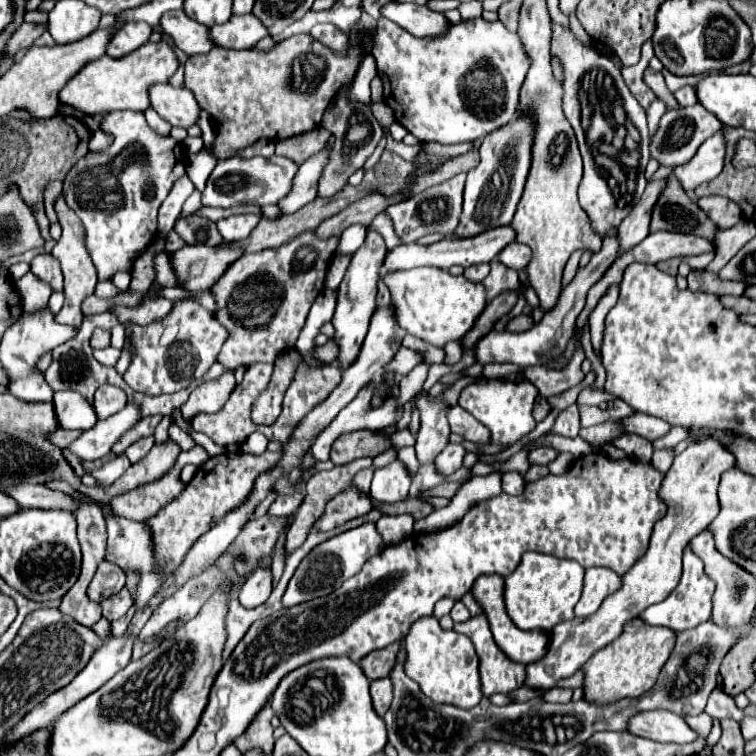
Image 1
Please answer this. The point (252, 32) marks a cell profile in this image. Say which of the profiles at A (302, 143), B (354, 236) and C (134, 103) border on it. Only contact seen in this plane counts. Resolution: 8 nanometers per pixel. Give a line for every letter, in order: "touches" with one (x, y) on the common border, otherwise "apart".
A: apart
B: apart
C: apart

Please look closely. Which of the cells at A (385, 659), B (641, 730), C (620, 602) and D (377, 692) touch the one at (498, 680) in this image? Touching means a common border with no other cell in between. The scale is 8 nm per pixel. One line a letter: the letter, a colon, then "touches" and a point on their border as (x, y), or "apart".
A: apart
B: apart
C: touches (526, 675)
D: apart

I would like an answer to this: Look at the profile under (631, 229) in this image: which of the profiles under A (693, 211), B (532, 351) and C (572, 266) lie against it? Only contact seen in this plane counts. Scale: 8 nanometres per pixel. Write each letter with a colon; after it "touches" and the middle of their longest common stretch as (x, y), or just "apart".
A: touches (655, 203)
B: touches (618, 242)
C: apart

